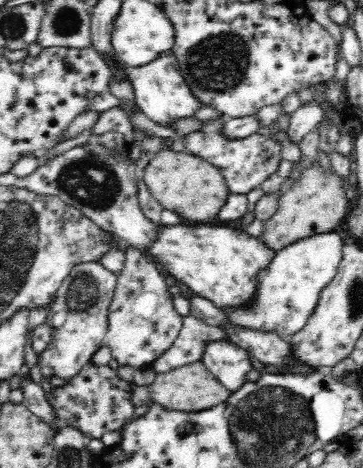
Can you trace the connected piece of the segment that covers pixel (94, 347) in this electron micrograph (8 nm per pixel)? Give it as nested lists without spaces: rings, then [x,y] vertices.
[[[98,260],[81,263],[64,279],[47,306],[45,323],[51,327],[52,341],[39,355],[43,376],[70,379],[92,359],[103,345],[109,328],[109,310],[116,286],[117,274],[108,271]]]

